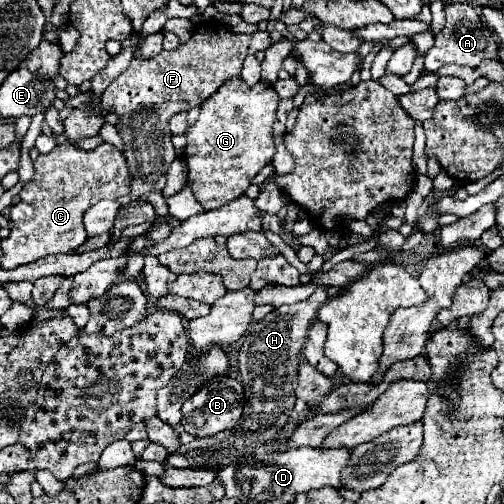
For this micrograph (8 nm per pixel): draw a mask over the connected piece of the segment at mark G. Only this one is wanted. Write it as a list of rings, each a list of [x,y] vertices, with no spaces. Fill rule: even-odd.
[[[241,78],[227,80],[209,100],[201,104],[201,114],[193,126],[185,132],[187,146],[183,150],[183,156],[189,166],[189,182],[187,186],[193,190],[195,200],[205,208],[213,210],[233,198],[237,198],[241,192],[245,192],[251,184],[251,180],[259,174],[259,170],[273,160],[275,144],[273,144],[273,116],[277,110],[279,96],[273,90],[271,84],[259,82],[253,88],[249,88]]]

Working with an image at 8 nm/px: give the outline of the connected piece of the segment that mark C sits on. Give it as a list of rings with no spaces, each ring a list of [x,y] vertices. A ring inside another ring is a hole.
[[[67,142],[55,146],[49,154],[35,160],[35,176],[19,192],[21,200],[13,206],[11,234],[1,240],[3,268],[17,268],[35,262],[49,254],[73,252],[87,240],[83,228],[83,214],[103,198],[119,198],[129,192],[127,162],[121,152],[103,142],[95,150],[79,150]]]

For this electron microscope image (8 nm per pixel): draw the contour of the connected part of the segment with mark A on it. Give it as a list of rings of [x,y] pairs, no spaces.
[[[447,4],[445,16],[447,16],[445,28],[435,36],[433,48],[429,48],[429,52],[425,54],[425,68],[429,72],[435,72],[437,68],[441,68],[445,64],[459,64],[459,66],[477,68],[483,60],[497,58],[499,46],[495,42],[491,28],[487,24],[483,24],[477,8],[471,8],[469,4]]]

